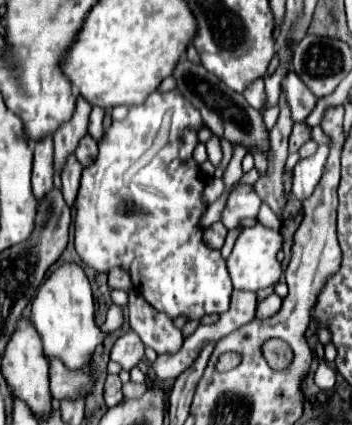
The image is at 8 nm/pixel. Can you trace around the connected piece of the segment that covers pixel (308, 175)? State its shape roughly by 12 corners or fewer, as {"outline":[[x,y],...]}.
{"outline":[[329,148],[297,162],[293,194],[299,202],[313,194],[323,176]]}

